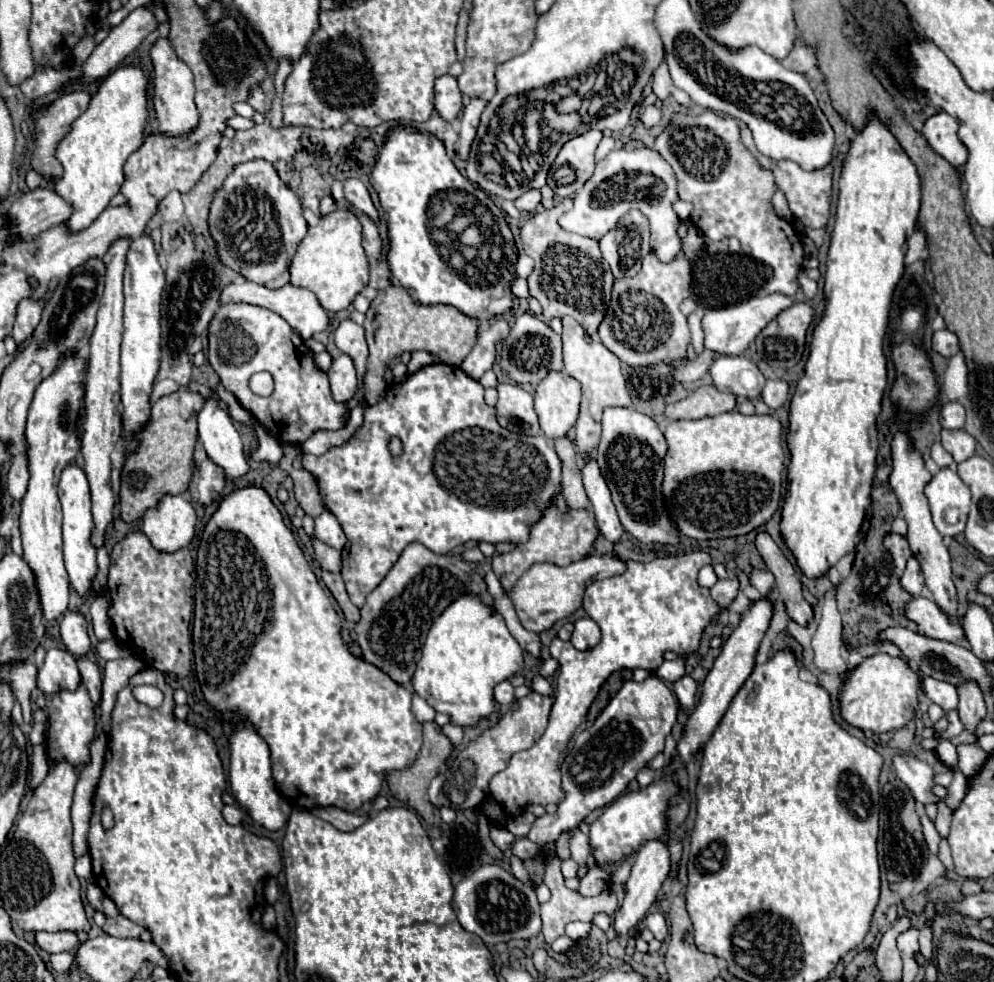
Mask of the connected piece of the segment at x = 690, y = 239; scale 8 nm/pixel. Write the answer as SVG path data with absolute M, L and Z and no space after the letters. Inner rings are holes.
M689 224L689 234L683 240L683 248L689 258L695 258L699 254L699 250L703 250L703 236L699 234L699 230L693 224Z

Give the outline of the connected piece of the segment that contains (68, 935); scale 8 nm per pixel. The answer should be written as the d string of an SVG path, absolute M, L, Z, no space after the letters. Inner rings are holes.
M37 932L37 946L49 954L55 952L75 952L79 946L79 938L75 932Z

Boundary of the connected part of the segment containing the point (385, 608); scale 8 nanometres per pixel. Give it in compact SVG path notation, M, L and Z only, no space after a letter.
M419 542L409 544L383 582L367 596L361 606L361 620L355 624L357 644L363 650L363 660L389 674L399 684L409 684L415 672L423 638L431 622L459 596L475 592L483 602L493 604L485 580L461 558L441 556Z

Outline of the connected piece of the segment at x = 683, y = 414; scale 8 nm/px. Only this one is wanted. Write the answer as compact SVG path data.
M701 386L685 400L667 406L667 420L697 420L733 412L737 408L735 394L723 394L715 386Z

